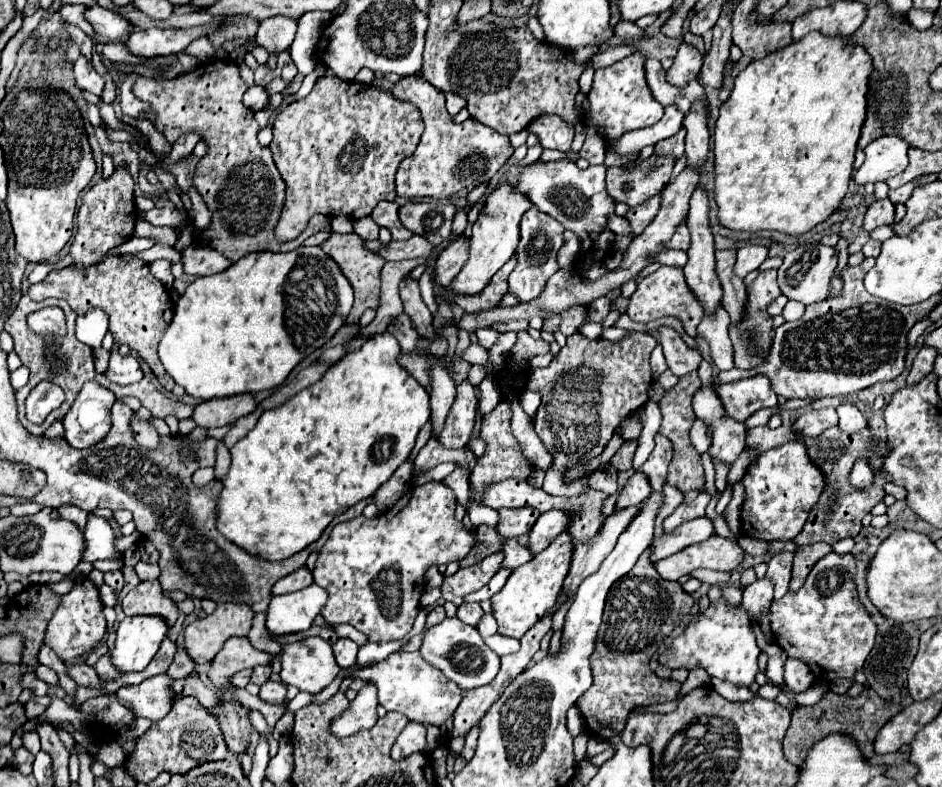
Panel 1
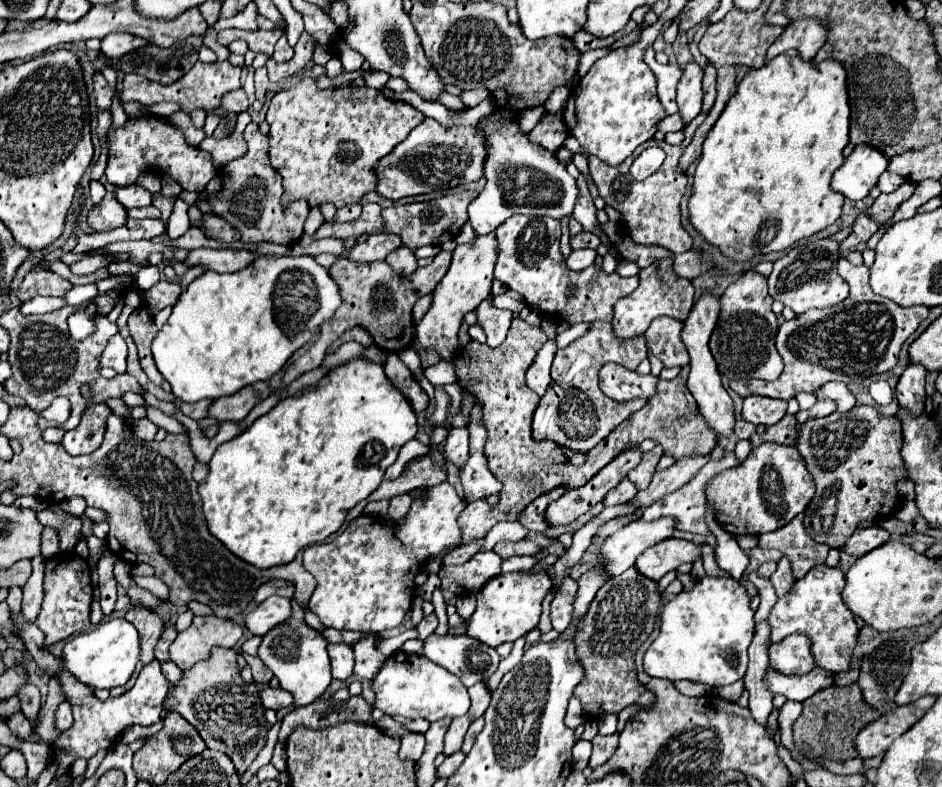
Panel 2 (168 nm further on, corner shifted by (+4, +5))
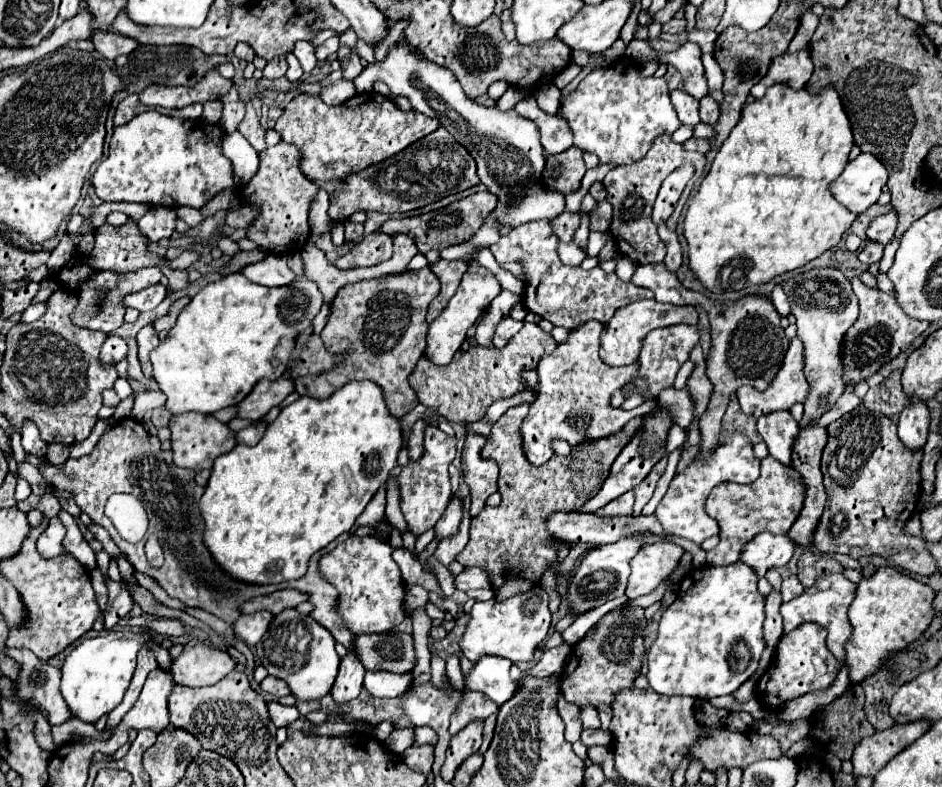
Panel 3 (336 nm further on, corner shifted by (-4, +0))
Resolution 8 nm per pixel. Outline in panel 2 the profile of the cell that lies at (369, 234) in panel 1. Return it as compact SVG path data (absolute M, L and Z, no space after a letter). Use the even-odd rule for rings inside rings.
M355 203L355 205L349 205L349 207L343 207L343 209L337 209L333 221L335 223L341 223L341 221L353 221L361 215L361 205Z

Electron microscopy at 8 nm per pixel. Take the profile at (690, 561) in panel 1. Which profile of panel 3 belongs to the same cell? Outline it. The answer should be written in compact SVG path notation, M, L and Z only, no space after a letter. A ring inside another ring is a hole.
M669 542L647 544L641 548L641 552L637 552L637 556L631 560L631 576L625 596L633 600L653 592L665 578L675 572L683 554L685 550L681 546Z

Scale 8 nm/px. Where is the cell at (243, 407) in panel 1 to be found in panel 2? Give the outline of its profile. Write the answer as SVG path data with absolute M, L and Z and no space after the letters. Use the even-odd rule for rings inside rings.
M265 381L253 383L243 387L241 391L221 397L217 399L211 409L209 409L209 417L217 419L217 421L243 421L247 417L247 413L261 403L263 399L267 399L271 395L271 389Z

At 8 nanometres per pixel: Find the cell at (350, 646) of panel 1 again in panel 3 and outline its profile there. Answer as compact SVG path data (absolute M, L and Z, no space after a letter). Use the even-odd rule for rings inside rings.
M347 654L341 658L341 666L339 666L339 674L337 680L333 684L333 700L335 702L349 702L353 698L359 696L361 688L363 688L363 676L365 676L365 668L363 664L355 658L355 654Z

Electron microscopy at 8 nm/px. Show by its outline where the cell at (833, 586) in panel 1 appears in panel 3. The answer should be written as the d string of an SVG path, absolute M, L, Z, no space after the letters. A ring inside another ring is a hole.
M843 574L819 576L817 582L811 588L807 588L801 596L781 604L783 632L789 634L793 628L799 628L805 622L815 622L827 630L827 648L839 662L845 662L845 644L853 636L853 626L847 618L847 608L853 602L853 598L855 598L855 584L847 580Z

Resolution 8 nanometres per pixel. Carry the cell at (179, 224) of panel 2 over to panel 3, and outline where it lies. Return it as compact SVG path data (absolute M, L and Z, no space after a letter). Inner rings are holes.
M155 110L143 112L113 130L109 156L93 174L95 192L101 200L145 202L167 208L191 206L199 210L209 198L234 185L231 162L221 154L221 138L223 132L215 124L169 118Z

